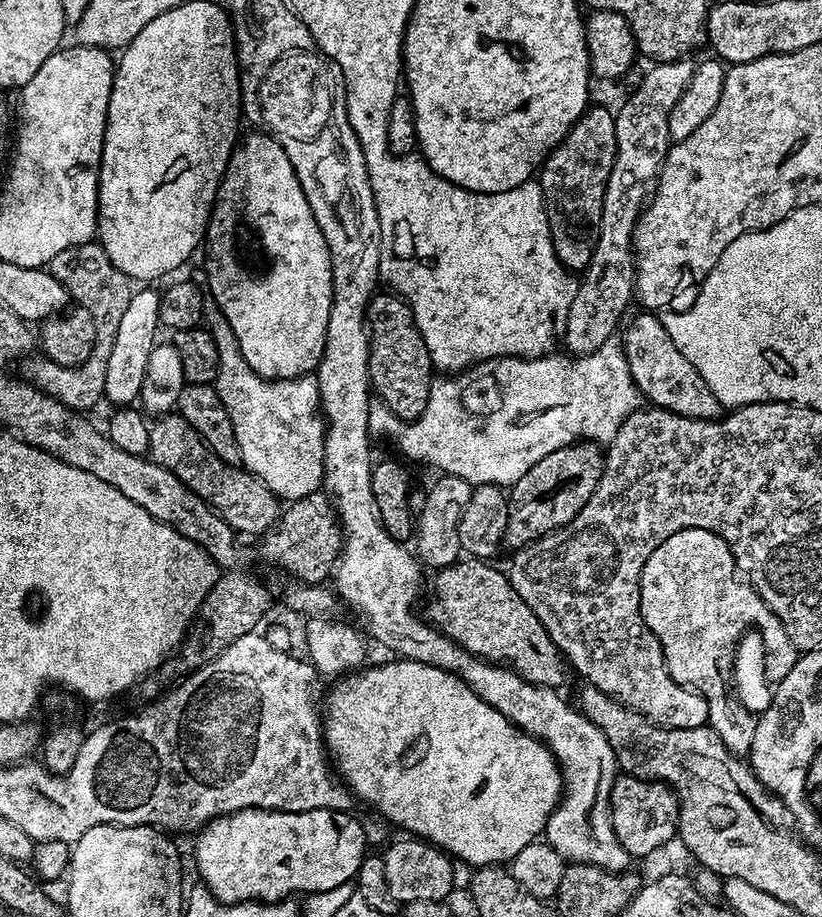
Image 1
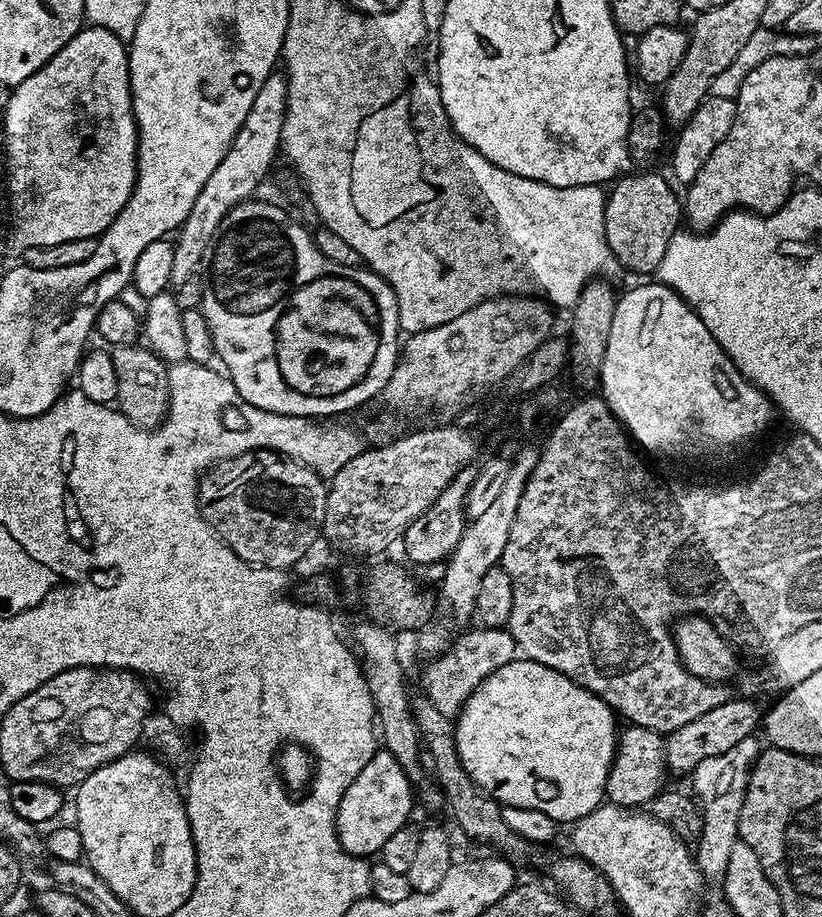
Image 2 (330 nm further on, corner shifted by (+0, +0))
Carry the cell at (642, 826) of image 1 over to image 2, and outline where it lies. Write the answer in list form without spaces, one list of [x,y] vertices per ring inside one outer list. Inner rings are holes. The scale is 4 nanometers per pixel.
[[[725,699],[724,703],[716,704],[714,710],[702,714],[702,718],[694,722],[686,722],[686,726],[667,733],[664,742],[664,757],[668,763],[668,772],[690,774],[696,769],[698,762],[702,762],[702,758],[723,754],[724,751],[730,750],[730,746],[742,742],[742,738],[753,735],[761,727],[762,708],[752,701],[755,699],[744,699],[748,700]]]

